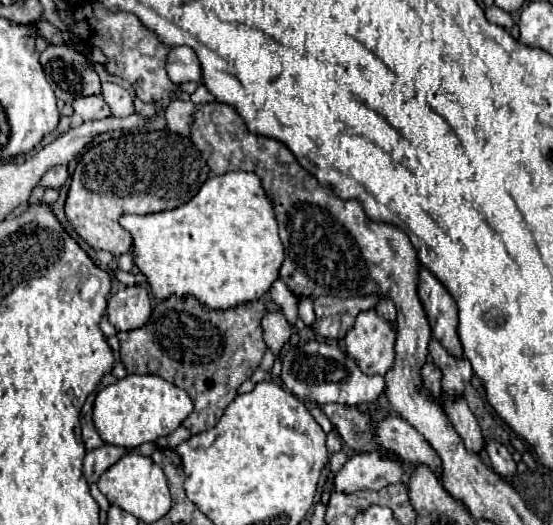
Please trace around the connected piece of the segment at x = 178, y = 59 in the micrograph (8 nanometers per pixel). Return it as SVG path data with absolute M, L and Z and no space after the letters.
M175 46L167 54L167 66L165 66L169 80L173 84L201 80L201 68L195 52L189 46Z

